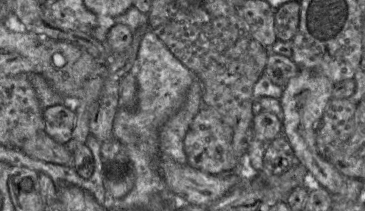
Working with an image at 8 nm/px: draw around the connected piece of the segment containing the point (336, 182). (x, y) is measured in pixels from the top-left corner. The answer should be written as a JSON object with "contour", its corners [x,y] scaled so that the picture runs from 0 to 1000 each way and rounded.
{"contour":[[[822,327],[775,417],[767,464],[775,521],[775,621],[792,668],[808,754],[838,791],[849,820],[849,863],[896,896],[910,924],[932,910],[945,867],[945,839],[899,758],[888,754],[866,697],[866,621],[901,479],[918,398],[893,360],[866,351],[849,332]]]}

